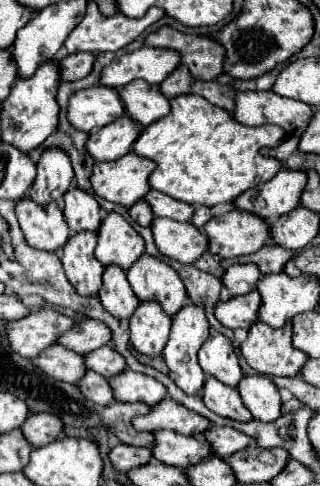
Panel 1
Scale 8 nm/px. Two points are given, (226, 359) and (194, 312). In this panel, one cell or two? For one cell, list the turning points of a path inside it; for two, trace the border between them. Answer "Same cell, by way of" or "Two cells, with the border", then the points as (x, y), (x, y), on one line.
Two cells, with the border (206, 376), (206, 373), (200, 368), (198, 352), (212, 331)

